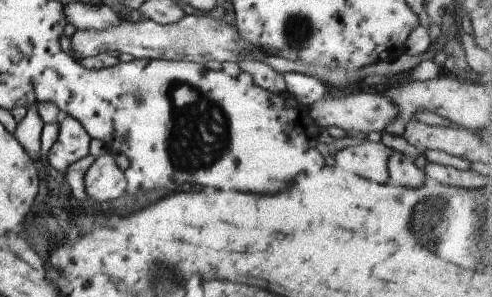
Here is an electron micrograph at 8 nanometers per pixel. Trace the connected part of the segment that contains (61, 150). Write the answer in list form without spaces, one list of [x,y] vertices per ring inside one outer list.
[[[66,115],[59,125],[56,141],[48,151],[49,166],[66,173],[74,161],[88,156],[90,140],[82,124],[72,115]]]

